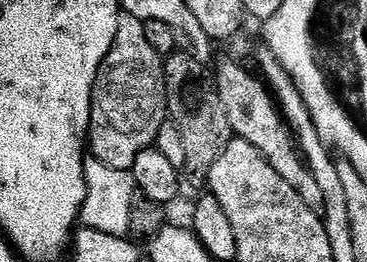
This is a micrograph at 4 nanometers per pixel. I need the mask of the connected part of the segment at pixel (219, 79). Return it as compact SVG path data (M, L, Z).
M231 60L218 61L219 69L214 69L213 81L215 89L219 91L221 106L225 106L225 114L229 114L229 126L232 133L238 139L249 142L249 146L257 146L257 150L297 190L301 202L309 206L309 210L320 214L325 210L325 198L321 195L321 189L317 186L317 178L307 169L307 162L303 159L297 141L291 131L291 127L283 119L283 113L271 95L266 83L254 71L242 68Z

